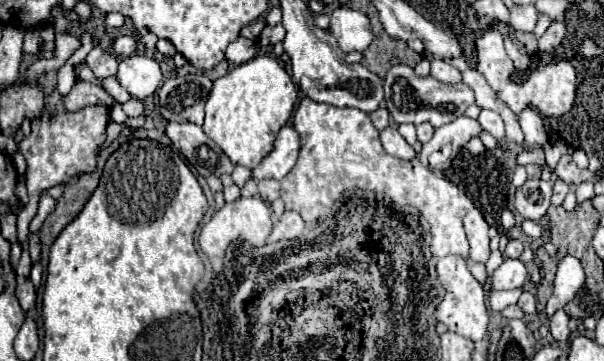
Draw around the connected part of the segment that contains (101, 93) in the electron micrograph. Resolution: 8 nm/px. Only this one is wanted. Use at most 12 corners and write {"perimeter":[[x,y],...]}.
{"perimeter":[[76,82],[64,108],[76,112],[88,104],[116,104],[104,88],[92,82]]}

